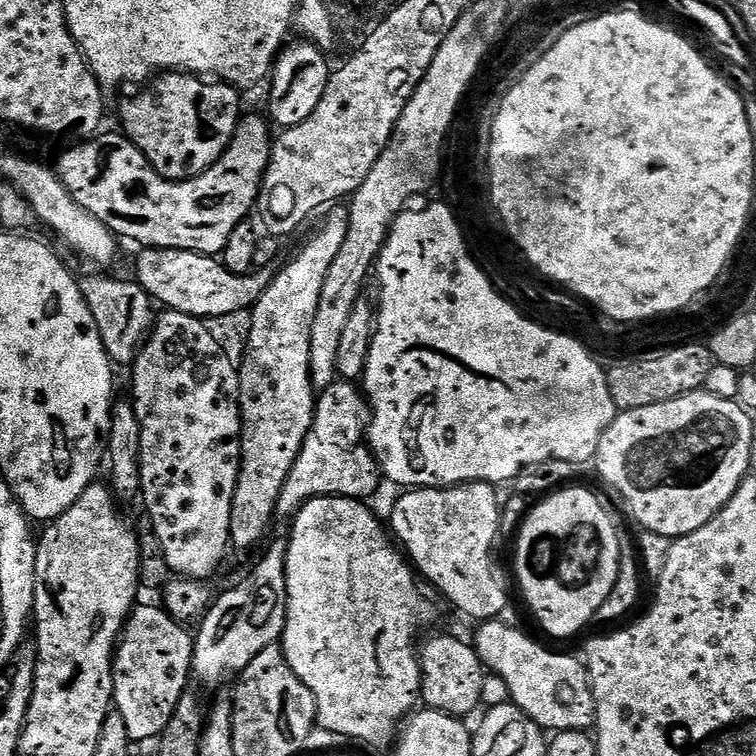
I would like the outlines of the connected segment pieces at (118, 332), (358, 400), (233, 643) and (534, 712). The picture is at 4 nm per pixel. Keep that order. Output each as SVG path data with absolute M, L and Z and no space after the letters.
M112 274L100 275L104 276L89 278L84 288L84 297L90 306L90 312L94 314L94 320L98 322L102 342L113 365L131 366L136 363L136 358L151 333L154 323L154 301L135 279L115 280L114 277L108 276Z
M337 382L319 393L316 401L316 419L312 421L312 430L308 437L308 443L304 445L303 452L296 459L296 467L292 469L292 475L288 478L288 484L284 488L284 494L280 497L278 509L281 517L295 517L303 508L307 500L314 496L345 496L351 500L367 501L382 485L382 473L380 464L372 455L371 448L366 443L366 433L370 419L368 401L361 389L356 388L352 382Z
M281 542L269 550L249 580L217 599L199 621L200 633L194 636L192 670L204 684L220 684L231 676L239 677L262 650L273 647L283 637L288 617L288 545Z
M497 618L481 623L477 627L480 629L476 632L474 647L485 669L506 682L511 703L517 704L538 727L553 733L591 729L596 718L596 700L592 696L587 667L572 656L552 653L504 622Z

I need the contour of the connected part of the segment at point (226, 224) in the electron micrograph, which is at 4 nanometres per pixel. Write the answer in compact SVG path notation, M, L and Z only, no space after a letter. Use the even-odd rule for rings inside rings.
M245 115L220 161L192 180L168 180L158 174L146 154L123 134L100 134L73 143L73 148L57 158L54 171L78 206L94 214L117 237L137 240L144 248L173 248L216 256L233 243L236 227L261 199L274 147L274 128L265 120Z

